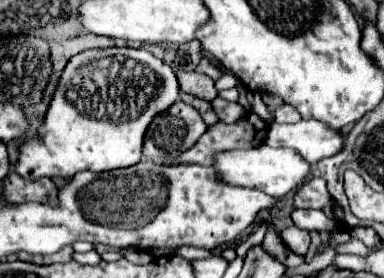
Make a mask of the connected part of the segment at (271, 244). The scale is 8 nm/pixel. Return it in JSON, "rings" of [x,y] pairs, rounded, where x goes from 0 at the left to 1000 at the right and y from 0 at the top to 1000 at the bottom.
{"rings":[[[701,813],[695,849],[690,849],[690,863],[685,863],[685,885],[690,885],[690,899],[701,899],[701,914],[711,914],[727,942],[737,942],[737,928],[742,928],[742,885],[732,878],[732,856],[727,856],[727,835],[716,827],[716,813]]]}

